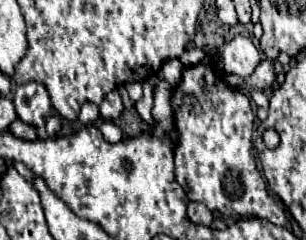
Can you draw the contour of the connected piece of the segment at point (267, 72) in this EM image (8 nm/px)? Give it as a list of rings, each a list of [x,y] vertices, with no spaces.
[[[264,59],[264,61],[260,61],[260,65],[254,69],[254,73],[248,77],[248,85],[252,87],[252,89],[268,89],[268,87],[272,87],[272,83],[274,83],[274,79],[276,79],[276,73],[274,73],[274,65],[268,61],[268,59]]]

